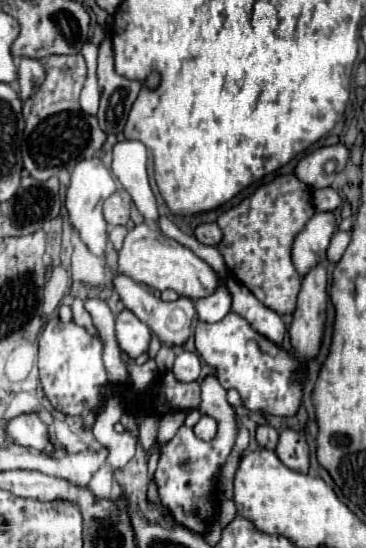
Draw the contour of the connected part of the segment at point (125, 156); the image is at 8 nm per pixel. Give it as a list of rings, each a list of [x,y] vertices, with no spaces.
[[[122,140],[114,146],[114,162],[112,172],[120,180],[120,184],[132,196],[136,208],[146,218],[146,222],[158,224],[158,208],[152,188],[148,184],[146,172],[146,146],[138,140]]]

